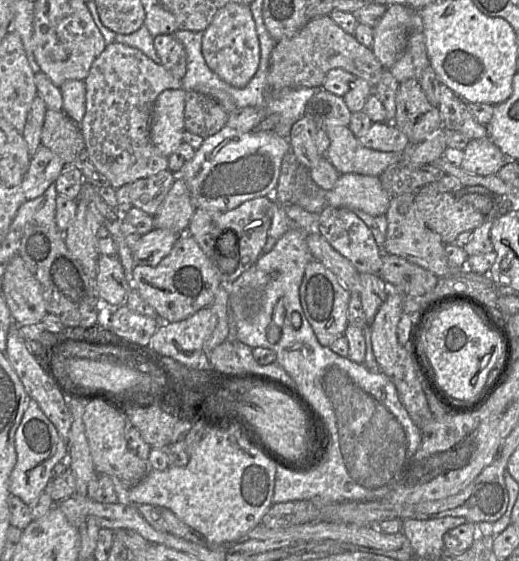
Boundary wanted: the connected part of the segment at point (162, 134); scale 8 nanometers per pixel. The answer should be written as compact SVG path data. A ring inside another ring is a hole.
M183 88L166 89L155 102L150 125L150 138L166 157L184 142L185 99L186 91Z

